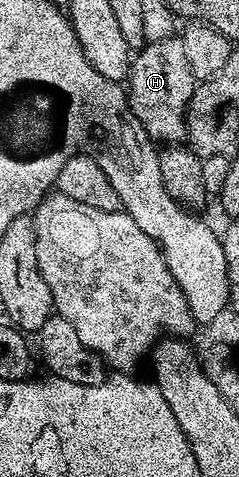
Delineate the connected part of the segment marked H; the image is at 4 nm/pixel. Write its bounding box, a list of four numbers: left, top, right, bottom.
[128,37,196,144]

